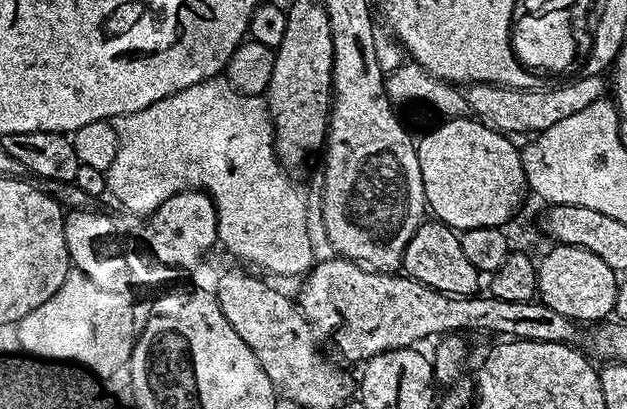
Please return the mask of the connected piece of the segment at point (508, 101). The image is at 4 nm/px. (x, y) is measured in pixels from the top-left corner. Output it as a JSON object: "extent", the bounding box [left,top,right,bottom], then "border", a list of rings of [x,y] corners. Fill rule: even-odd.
{"extent":[464,76,607,135],"border":[[[601,76],[581,77],[578,81],[568,81],[564,85],[556,85],[548,89],[509,89],[507,85],[474,83],[465,90],[464,105],[475,118],[502,134],[537,135],[548,127],[560,123],[560,119],[568,119],[568,115],[576,115],[576,111],[584,111],[588,103],[603,100],[605,93],[602,92],[607,92],[607,89],[607,82]]]}

